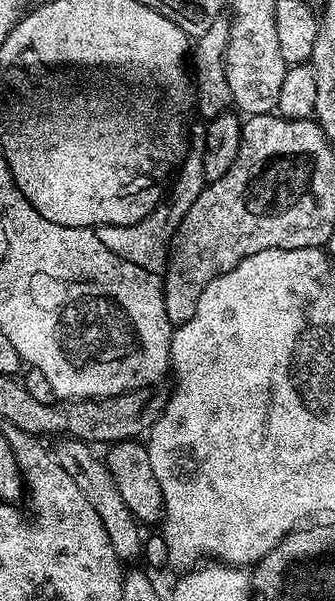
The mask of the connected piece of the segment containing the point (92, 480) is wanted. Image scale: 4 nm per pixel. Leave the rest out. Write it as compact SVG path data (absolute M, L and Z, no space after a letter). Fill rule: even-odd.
M62 438L57 441L58 445L53 445L52 455L60 466L64 466L64 471L72 482L88 498L88 503L92 505L92 510L100 514L100 522L104 522L104 530L108 533L108 542L112 542L112 550L116 550L119 561L138 560L143 555L144 532L138 523L138 519L124 506L124 497L120 494L120 489L116 486L116 478L106 468L105 459L98 456L93 447L85 440L75 440L73 438Z

